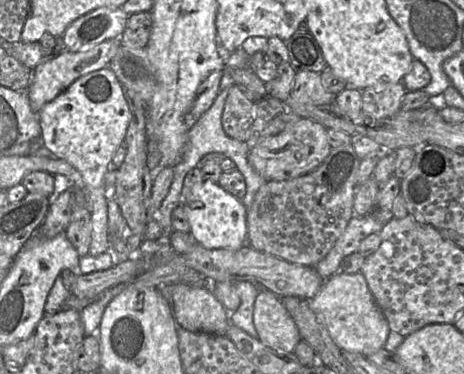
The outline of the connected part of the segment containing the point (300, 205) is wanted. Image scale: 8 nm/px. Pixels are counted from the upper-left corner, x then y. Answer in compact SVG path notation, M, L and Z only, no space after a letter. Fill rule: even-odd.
M349 143L331 147L325 160L310 173L288 180L265 181L248 209L248 245L290 263L315 267L329 253L354 216L353 201L360 163L361 160Z

